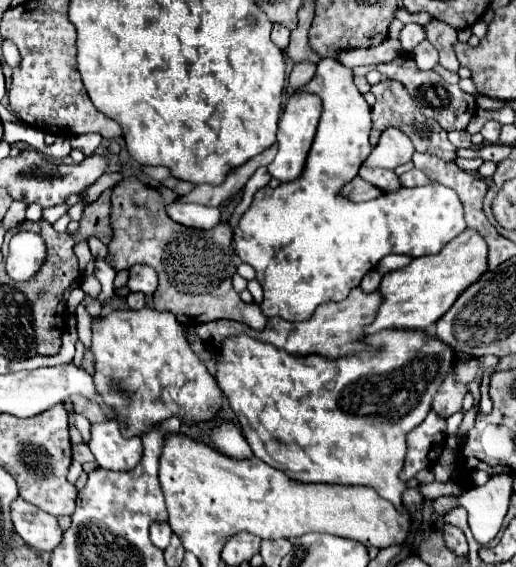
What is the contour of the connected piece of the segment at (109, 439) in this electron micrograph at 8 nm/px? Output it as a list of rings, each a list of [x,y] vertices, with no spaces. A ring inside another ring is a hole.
[[[102,421],[92,423],[90,427],[90,451],[104,469],[112,471],[130,471],[142,457],[140,437],[124,437],[120,431],[120,421]]]

